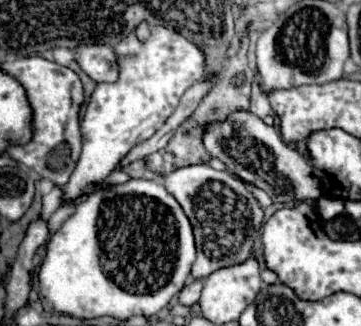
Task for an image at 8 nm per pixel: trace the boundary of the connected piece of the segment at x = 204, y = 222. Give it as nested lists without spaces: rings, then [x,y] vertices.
[[[189,165],[169,173],[165,189],[179,201],[193,225],[197,243],[197,259],[191,269],[193,279],[205,279],[215,269],[235,265],[251,255],[253,241],[263,225],[263,209],[243,181],[209,165]]]

